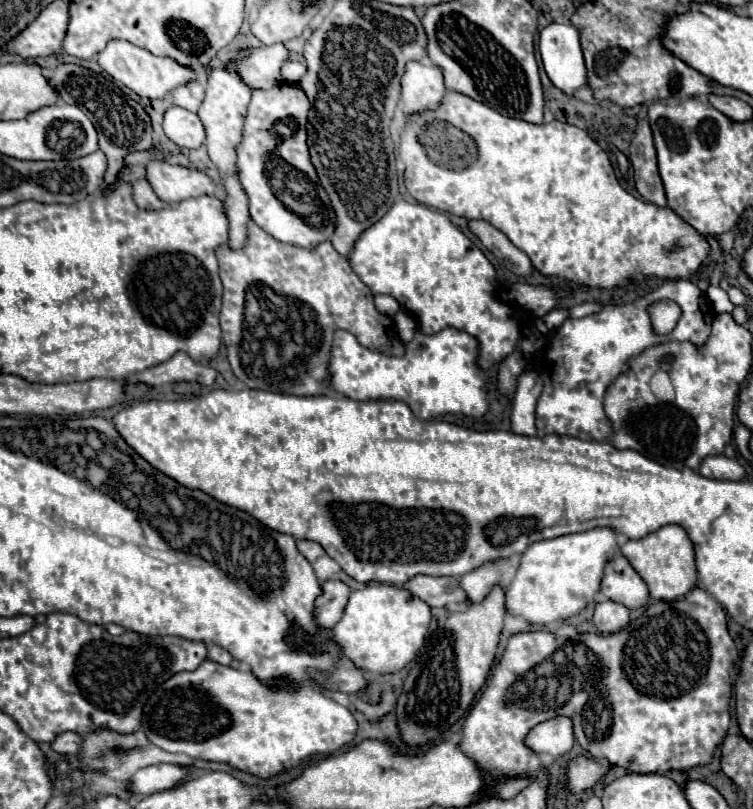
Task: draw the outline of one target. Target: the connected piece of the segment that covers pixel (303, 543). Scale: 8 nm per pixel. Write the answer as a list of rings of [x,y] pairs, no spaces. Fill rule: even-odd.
[[[298,540],[296,546],[298,546],[298,552],[300,552],[308,562],[314,562],[316,558],[324,556],[324,548],[322,548],[320,544],[312,542],[312,540]]]

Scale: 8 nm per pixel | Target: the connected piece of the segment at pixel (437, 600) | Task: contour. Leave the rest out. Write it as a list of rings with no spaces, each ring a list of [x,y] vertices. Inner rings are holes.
[[[414,576],[404,582],[400,588],[422,598],[428,606],[440,608],[446,604],[462,604],[468,600],[466,592],[460,588],[456,578],[432,578],[432,576]]]

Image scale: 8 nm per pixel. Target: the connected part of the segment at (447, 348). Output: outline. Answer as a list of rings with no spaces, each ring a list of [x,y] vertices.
[[[444,328],[438,334],[426,336],[416,332],[416,336],[406,344],[406,356],[394,358],[380,352],[372,352],[358,344],[350,332],[336,332],[332,356],[330,356],[330,388],[346,394],[352,400],[400,400],[408,404],[416,418],[430,420],[442,414],[466,414],[480,418],[488,410],[488,392],[484,390],[486,372],[476,366],[478,344],[476,340],[456,328]]]

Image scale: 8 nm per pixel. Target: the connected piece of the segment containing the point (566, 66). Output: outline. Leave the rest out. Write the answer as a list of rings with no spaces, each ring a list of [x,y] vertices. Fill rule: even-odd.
[[[550,22],[540,30],[538,44],[548,78],[566,94],[586,86],[586,68],[580,50],[580,34],[572,24]]]

